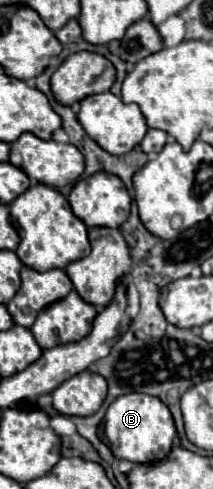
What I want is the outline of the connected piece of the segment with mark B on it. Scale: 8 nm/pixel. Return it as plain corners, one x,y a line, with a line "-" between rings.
132,392
118,396
110,404
100,432
106,436
106,442
110,444
110,450
114,452
116,458
148,464
148,462
160,462
162,458
168,456
172,440
176,436
176,426
170,408
160,398

